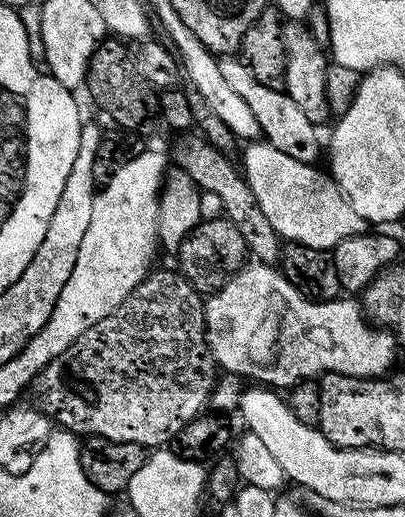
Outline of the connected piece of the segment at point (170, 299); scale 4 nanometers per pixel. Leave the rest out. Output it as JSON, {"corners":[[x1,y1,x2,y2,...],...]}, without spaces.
{"corners":[[226,217,217,220,205,220,199,222,198,225,186,236,182,245,180,245,177,258,179,258,179,267,183,270,183,275,178,275,175,271,157,271,152,270,147,278,140,281,140,284,133,289,130,296,123,304,120,305,115,312,105,317,101,321,97,321,91,328,86,329,85,333,81,333,79,337,60,356,53,357,33,382,33,390,38,406,47,416,52,419,62,430,72,431,74,435,86,437,88,435,100,435,113,442,136,442,146,449,159,449,164,445,170,444,173,437,177,437,177,429,189,425,189,421,193,421,208,406,212,388,217,382,217,364,209,354,206,335,206,317,204,315,204,296,199,296,195,292,195,287,199,291,211,293,222,285,235,272,244,266,245,260,248,258,249,252,245,245,245,237,241,237,241,232,237,230,237,225,233,225,233,221,229,221]]}

